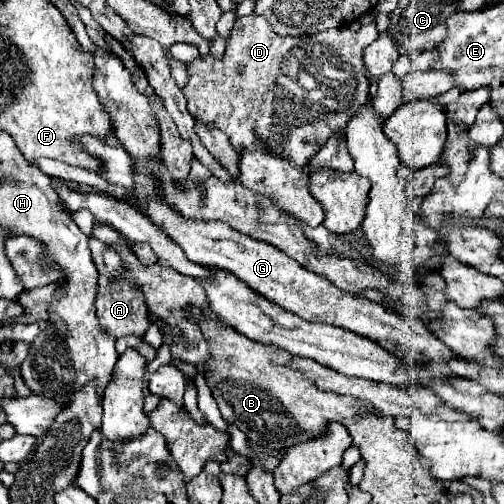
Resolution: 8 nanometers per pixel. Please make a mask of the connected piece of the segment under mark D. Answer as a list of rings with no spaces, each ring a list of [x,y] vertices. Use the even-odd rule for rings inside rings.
[[[256,14],[238,18],[230,32],[230,40],[226,42],[222,60],[199,56],[188,64],[190,78],[188,86],[184,88],[188,110],[194,118],[200,118],[208,126],[222,130],[236,152],[252,150],[256,148],[254,140],[262,140],[266,142],[266,150],[272,150],[292,166],[302,168],[316,156],[316,152],[326,144],[330,136],[344,134],[348,120],[354,118],[358,110],[368,102],[370,78],[366,76],[366,68],[362,72],[362,52],[376,38],[378,32],[374,22],[362,26],[358,32],[342,26],[318,32],[308,38],[282,38],[270,30],[266,18],[260,18]]]

